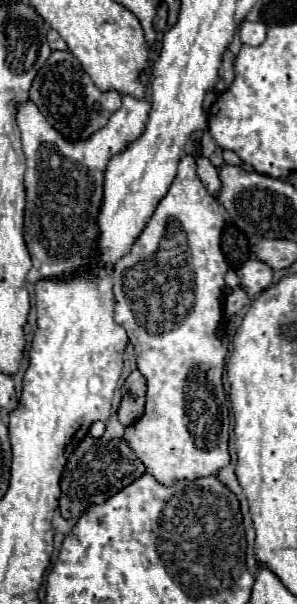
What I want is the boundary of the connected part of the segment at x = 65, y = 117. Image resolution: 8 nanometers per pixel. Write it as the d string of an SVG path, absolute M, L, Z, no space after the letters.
M52 51L50 59L40 67L32 87L30 99L38 105L44 117L68 139L86 139L98 129L102 129L110 115L120 109L122 97L116 91L100 91L88 73L82 69L80 61L70 51Z

